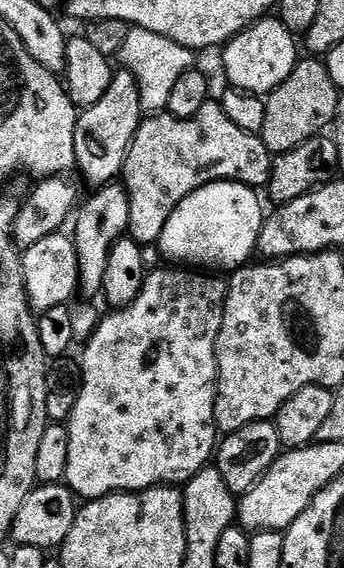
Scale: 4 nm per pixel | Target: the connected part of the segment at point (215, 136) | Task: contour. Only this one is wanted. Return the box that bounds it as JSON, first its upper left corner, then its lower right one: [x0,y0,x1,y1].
[74,69,274,246]

